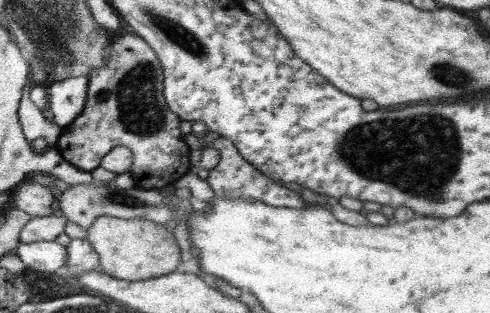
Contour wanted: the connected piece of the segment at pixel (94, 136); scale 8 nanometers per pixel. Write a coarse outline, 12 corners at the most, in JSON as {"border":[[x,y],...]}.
{"border":[[113,34],[54,146],[92,172],[120,145],[136,188],[189,171],[149,43]]}

